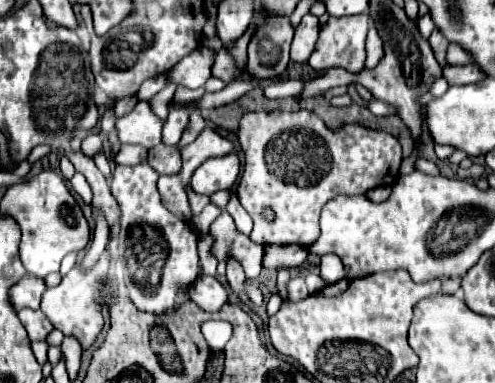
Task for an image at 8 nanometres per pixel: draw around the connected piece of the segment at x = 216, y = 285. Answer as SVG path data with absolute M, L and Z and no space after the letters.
M199 276L189 288L191 300L205 312L215 312L227 302L227 290L213 276Z

